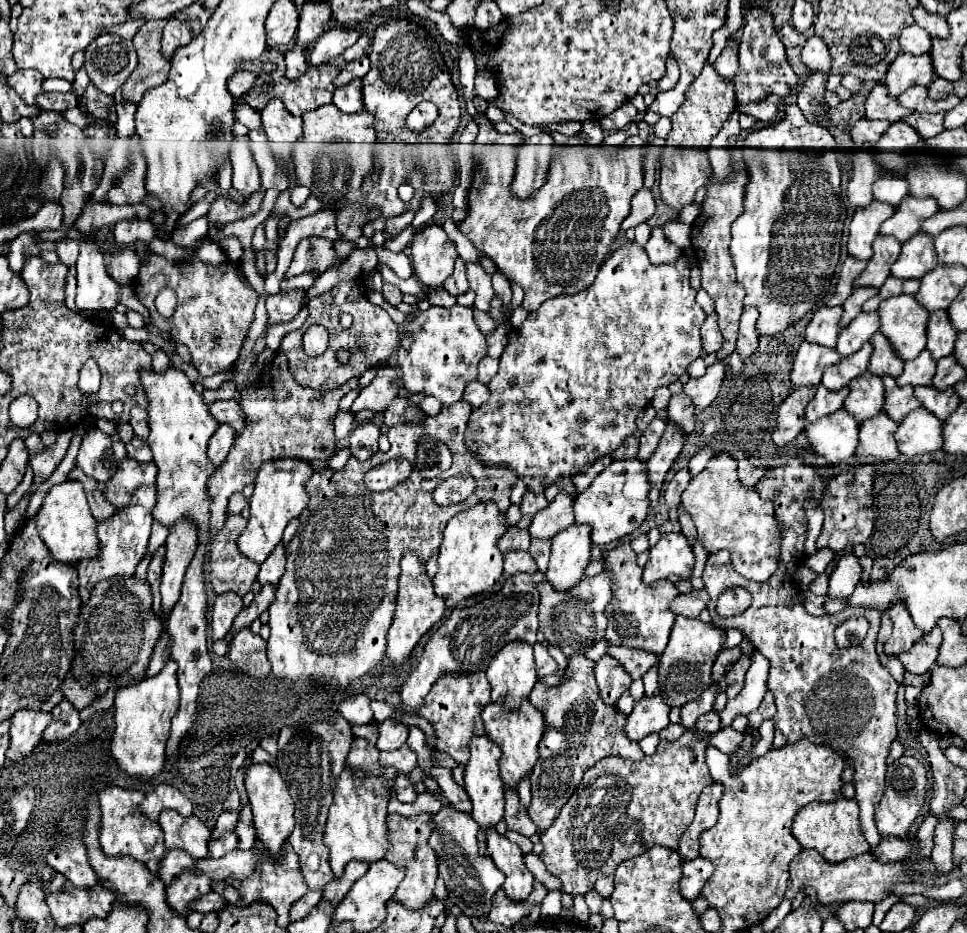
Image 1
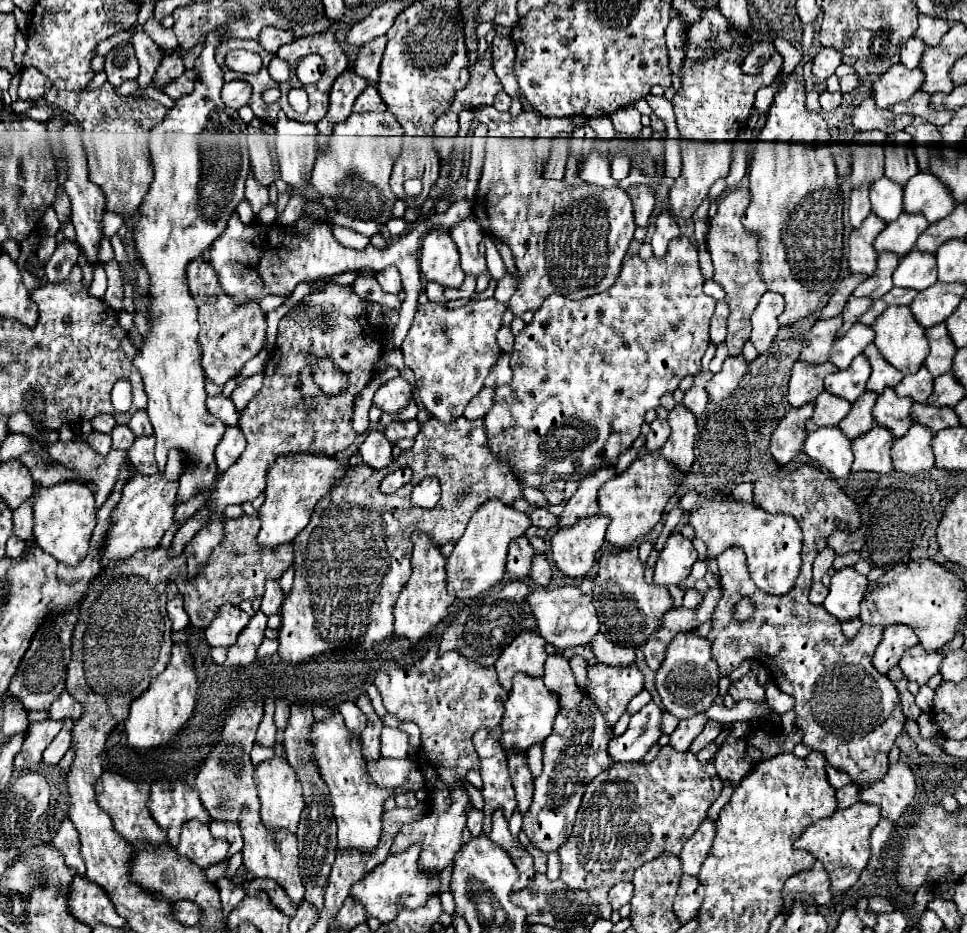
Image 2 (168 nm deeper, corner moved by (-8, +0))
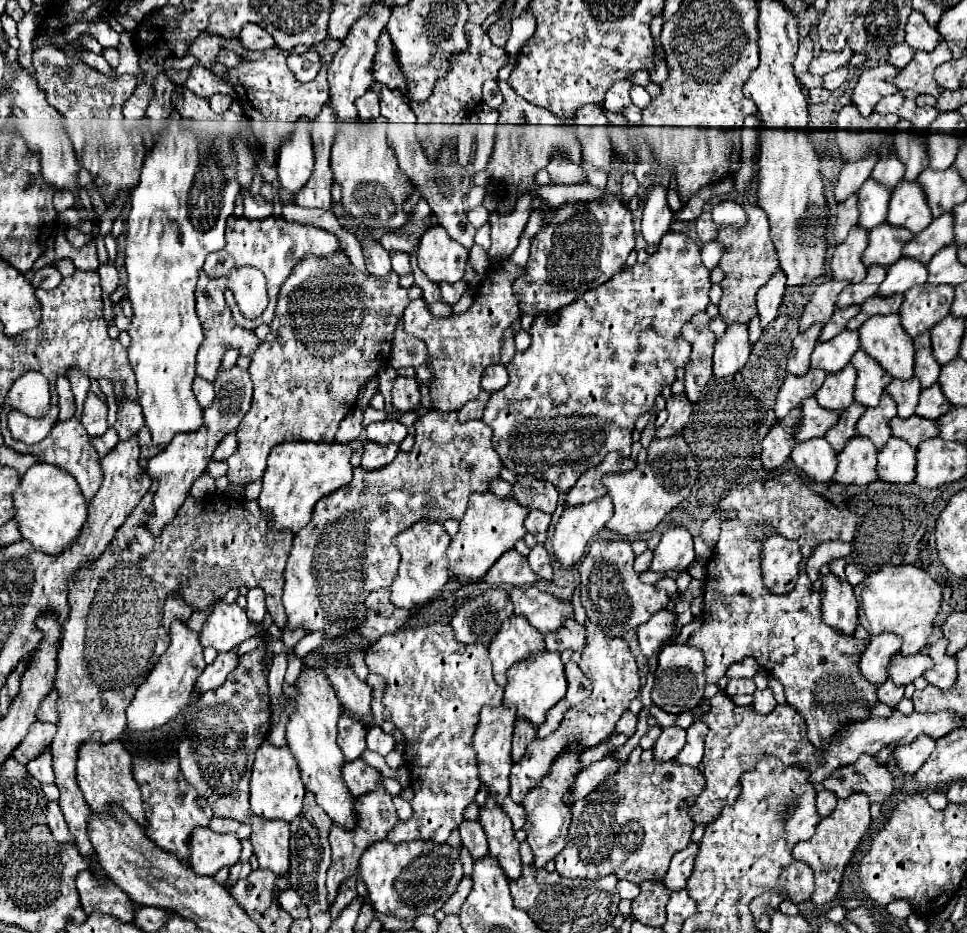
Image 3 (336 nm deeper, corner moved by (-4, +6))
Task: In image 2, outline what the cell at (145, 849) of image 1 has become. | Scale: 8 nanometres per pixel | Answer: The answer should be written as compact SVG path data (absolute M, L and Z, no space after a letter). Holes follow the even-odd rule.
M108 770L94 784L94 792L96 792L98 806L110 814L116 832L122 838L126 838L130 844L138 846L140 840L148 840L150 846L158 846L158 844L166 842L166 834L160 830L160 826L156 826L154 818L150 816L150 812L146 808L146 802L148 802L148 796L150 796L150 786L148 784L132 782L132 780L124 778L124 776Z

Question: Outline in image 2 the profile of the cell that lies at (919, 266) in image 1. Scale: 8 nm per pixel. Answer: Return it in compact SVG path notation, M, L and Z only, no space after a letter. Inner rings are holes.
M914 250L912 254L904 256L894 270L894 286L912 288L912 290L926 290L936 284L936 258L932 254L920 254Z

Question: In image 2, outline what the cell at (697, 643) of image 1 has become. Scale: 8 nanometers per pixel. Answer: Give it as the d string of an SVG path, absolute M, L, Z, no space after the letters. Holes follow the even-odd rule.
M696 632L676 634L674 642L666 650L666 658L656 672L656 690L662 698L664 710L676 718L692 718L706 712L718 696L718 666L710 654L710 640Z

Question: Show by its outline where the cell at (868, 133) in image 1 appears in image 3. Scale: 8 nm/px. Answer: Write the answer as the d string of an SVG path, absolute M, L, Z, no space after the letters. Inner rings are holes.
M870 152L866 158L858 160L858 162L848 162L842 166L842 172L838 176L838 184L836 184L836 202L842 202L844 198L848 198L850 194L856 194L860 190L860 186L864 184L864 180L870 178L872 168L876 166L878 154Z

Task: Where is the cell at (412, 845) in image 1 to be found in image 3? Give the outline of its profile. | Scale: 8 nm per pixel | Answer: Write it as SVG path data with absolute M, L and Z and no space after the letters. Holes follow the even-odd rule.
M432 624L382 636L366 650L366 666L386 680L382 704L404 734L404 760L406 764L410 762L410 778L414 778L414 798L410 802L414 814L406 822L396 824L388 832L388 840L398 842L398 834L410 834L412 838L446 844L480 788L472 748L478 712L482 706L502 704L504 688L492 678L488 648L462 644L452 636L448 624Z

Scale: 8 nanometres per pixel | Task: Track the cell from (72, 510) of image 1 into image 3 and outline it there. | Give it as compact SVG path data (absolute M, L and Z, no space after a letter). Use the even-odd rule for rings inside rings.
M36 462L22 476L20 486L14 492L14 518L20 526L22 536L32 542L32 546L44 554L56 556L64 552L76 536L80 536L82 526L88 520L88 502L80 492L76 480L68 476L62 468L52 464Z

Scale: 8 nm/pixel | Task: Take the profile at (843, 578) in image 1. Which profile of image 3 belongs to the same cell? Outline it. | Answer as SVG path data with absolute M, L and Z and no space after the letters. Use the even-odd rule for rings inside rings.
M832 572L824 576L824 586L820 590L822 596L822 620L844 634L854 634L858 624L858 602L854 596L854 588L846 578L840 578Z

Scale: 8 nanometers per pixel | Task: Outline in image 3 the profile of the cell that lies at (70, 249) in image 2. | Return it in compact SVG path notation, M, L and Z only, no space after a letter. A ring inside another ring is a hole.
M44 266L44 268L40 268L40 270L36 270L34 272L34 278L32 278L32 284L36 286L36 288L54 288L56 284L60 284L60 280L62 280L62 274L60 274L60 270L56 268L56 266Z

